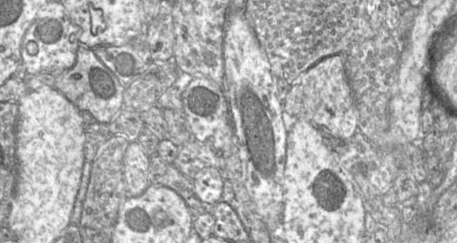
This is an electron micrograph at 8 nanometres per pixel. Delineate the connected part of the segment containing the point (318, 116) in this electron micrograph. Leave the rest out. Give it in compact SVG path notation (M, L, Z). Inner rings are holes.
M343 55L325 57L304 72L291 84L282 107L293 118L310 122L334 138L347 140L354 136L358 132L359 113L346 76Z

